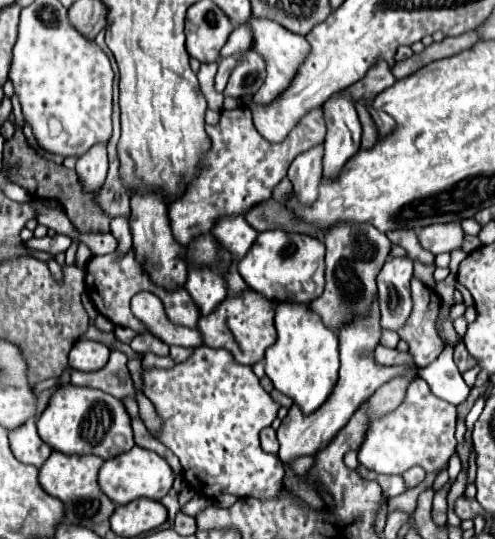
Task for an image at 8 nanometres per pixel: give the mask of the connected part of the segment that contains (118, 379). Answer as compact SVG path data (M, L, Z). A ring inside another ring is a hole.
M112 351L106 367L92 371L92 373L72 371L72 385L100 389L104 393L110 393L116 399L132 397L134 395L134 383L130 379L126 361L128 361L128 357L124 353Z

